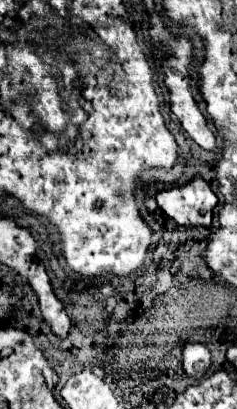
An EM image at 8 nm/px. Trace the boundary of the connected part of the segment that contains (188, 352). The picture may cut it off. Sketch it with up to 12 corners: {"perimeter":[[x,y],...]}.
{"perimeter":[[202,343],[184,345],[184,371],[202,379],[210,351]]}

